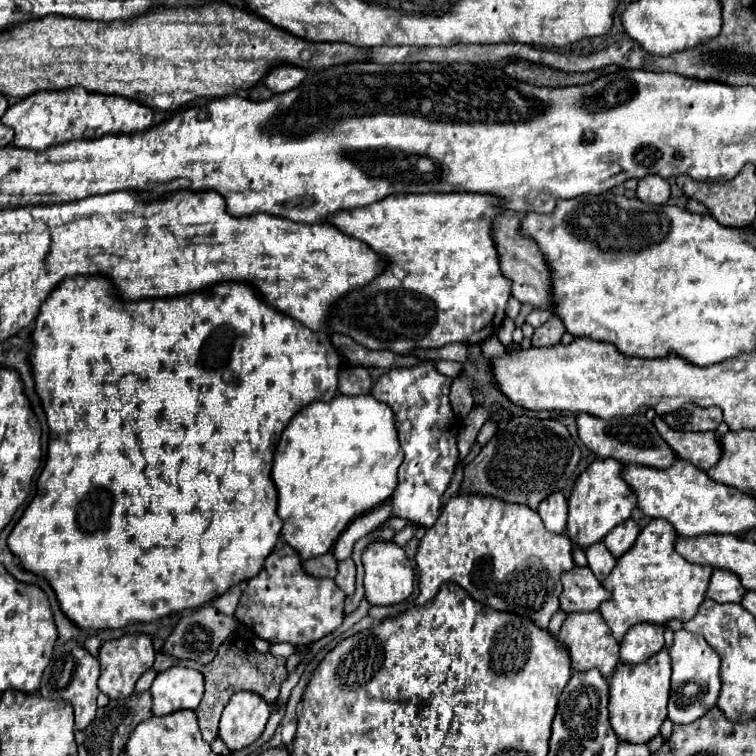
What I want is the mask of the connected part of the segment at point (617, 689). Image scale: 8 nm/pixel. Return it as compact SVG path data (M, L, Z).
M666 649L650 657L640 665L620 663L614 675L608 679L610 689L610 725L620 741L648 743L660 733L660 725L666 719L666 703L670 693L670 655Z

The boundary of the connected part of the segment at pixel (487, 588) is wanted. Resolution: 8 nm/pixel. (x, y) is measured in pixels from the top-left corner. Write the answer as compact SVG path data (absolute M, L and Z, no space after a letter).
M456 495L442 507L436 523L430 529L426 529L426 535L420 539L416 565L420 577L418 579L420 595L411 602L394 606L372 606L369 615L373 619L383 620L411 607L424 605L426 601L436 597L442 583L454 581L460 587L464 587L468 595L472 595L472 599L476 599L478 603L484 603L496 611L508 611L532 619L538 627L546 629L550 617L558 611L558 595L562 593L560 575L564 571L570 571L574 567L574 561L572 561L572 543L568 541L568 537L564 533L556 535L546 531L540 515L528 505L506 503L502 499L486 495Z

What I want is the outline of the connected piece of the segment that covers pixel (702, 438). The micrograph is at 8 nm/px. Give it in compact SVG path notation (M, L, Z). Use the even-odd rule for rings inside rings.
M654 417L654 427L660 437L672 447L676 457L690 461L694 467L702 467L704 471L714 467L720 459L720 443L712 431L706 433L684 433L670 429L662 417Z

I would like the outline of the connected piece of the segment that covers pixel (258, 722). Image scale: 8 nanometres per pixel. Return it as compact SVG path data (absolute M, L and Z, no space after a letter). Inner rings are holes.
M240 691L222 711L218 735L230 751L244 749L262 735L268 717L270 705L260 695Z

